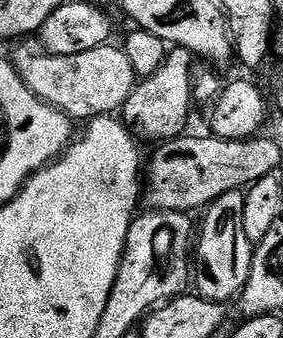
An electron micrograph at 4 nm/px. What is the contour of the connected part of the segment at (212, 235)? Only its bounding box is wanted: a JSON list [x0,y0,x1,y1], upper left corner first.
[193,190,255,298]

